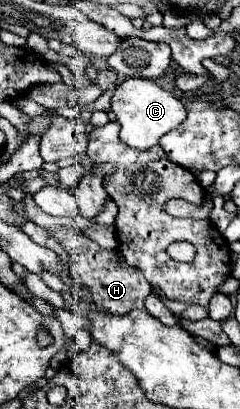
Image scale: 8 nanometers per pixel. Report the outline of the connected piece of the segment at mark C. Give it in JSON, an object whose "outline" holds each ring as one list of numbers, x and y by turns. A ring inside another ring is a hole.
{"outline":[[129,78,121,82,111,98,111,110,115,112,117,120,123,124,121,134,119,134,121,140,127,146,137,148,137,150,149,150,157,146,159,138,171,132,173,128,177,128,187,116,181,100,177,100,171,92,159,88,155,82,143,80,143,78]]}

